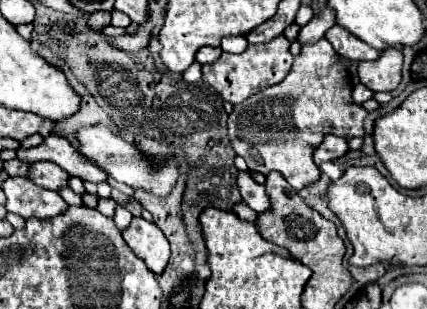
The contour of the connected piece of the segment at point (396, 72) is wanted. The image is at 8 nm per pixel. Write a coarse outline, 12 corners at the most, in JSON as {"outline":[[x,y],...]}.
{"outline":[[381,50],[359,62],[357,76],[373,92],[401,82],[403,54]]}

